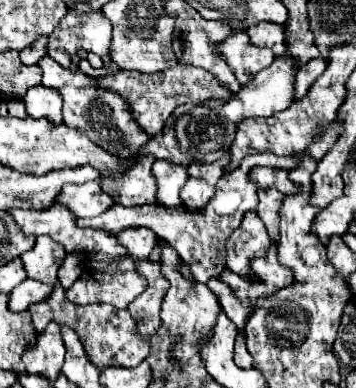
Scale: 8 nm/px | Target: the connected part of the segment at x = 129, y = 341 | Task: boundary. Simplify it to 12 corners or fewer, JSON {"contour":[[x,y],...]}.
{"contour":[[59,283],[29,307],[33,327],[67,325],[89,359],[105,367],[137,367],[149,339],[137,335],[127,309],[79,307]]}

